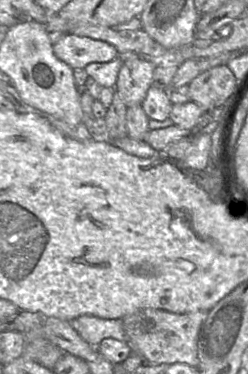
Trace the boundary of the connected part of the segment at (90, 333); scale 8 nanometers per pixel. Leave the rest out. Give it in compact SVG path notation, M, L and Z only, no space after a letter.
M82 315L70 321L70 324L81 338L93 347L97 347L105 338L127 341L122 319Z

